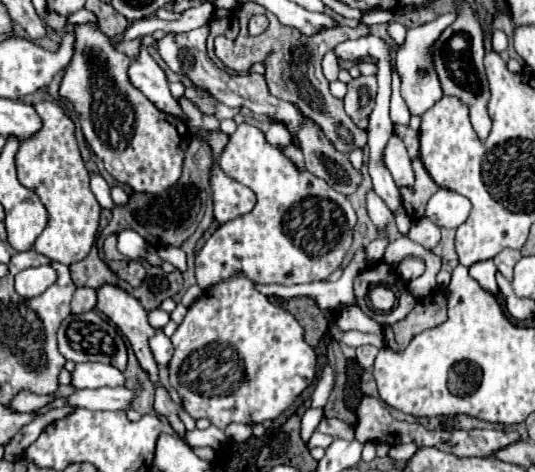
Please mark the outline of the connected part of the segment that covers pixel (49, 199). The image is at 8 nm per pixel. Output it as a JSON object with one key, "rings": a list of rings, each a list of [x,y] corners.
{"rings":[[[40,102],[34,108],[40,114],[44,126],[36,136],[20,144],[16,154],[18,180],[26,188],[34,190],[48,210],[48,224],[36,238],[34,250],[52,262],[70,266],[88,256],[96,240],[102,208],[90,190],[90,176],[74,140],[74,122],[56,102]]]}

